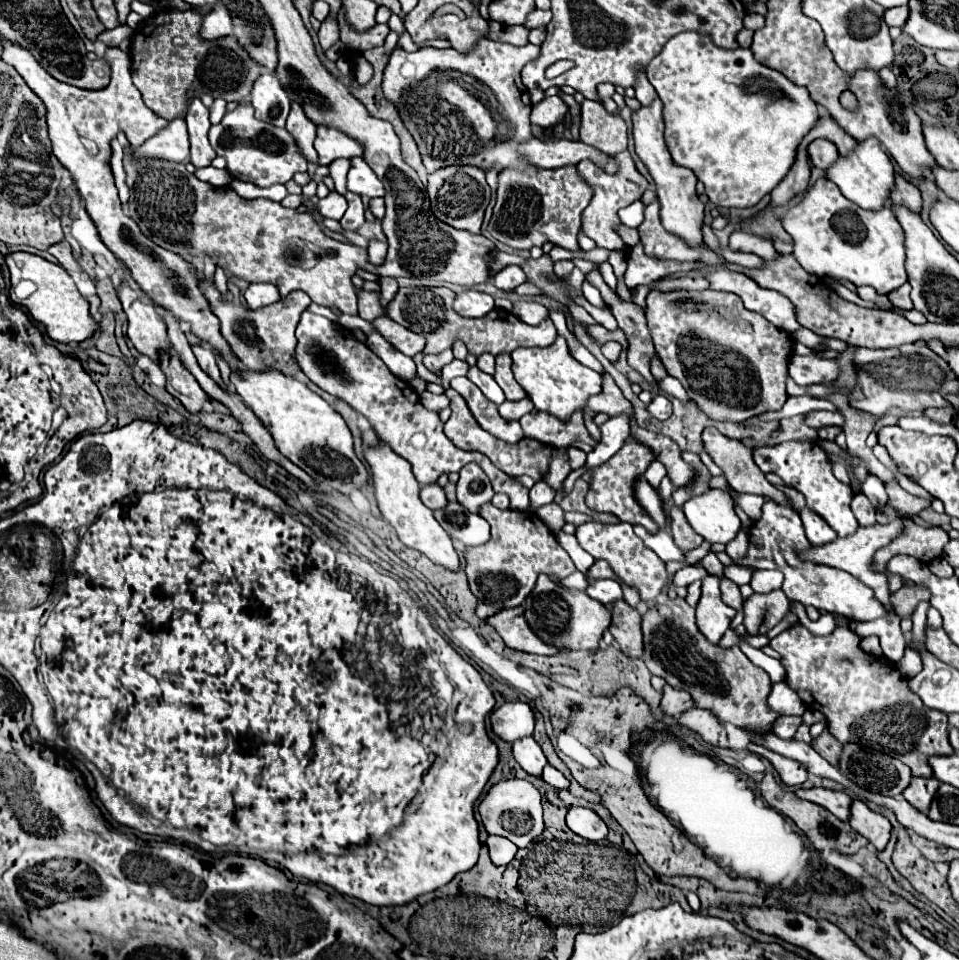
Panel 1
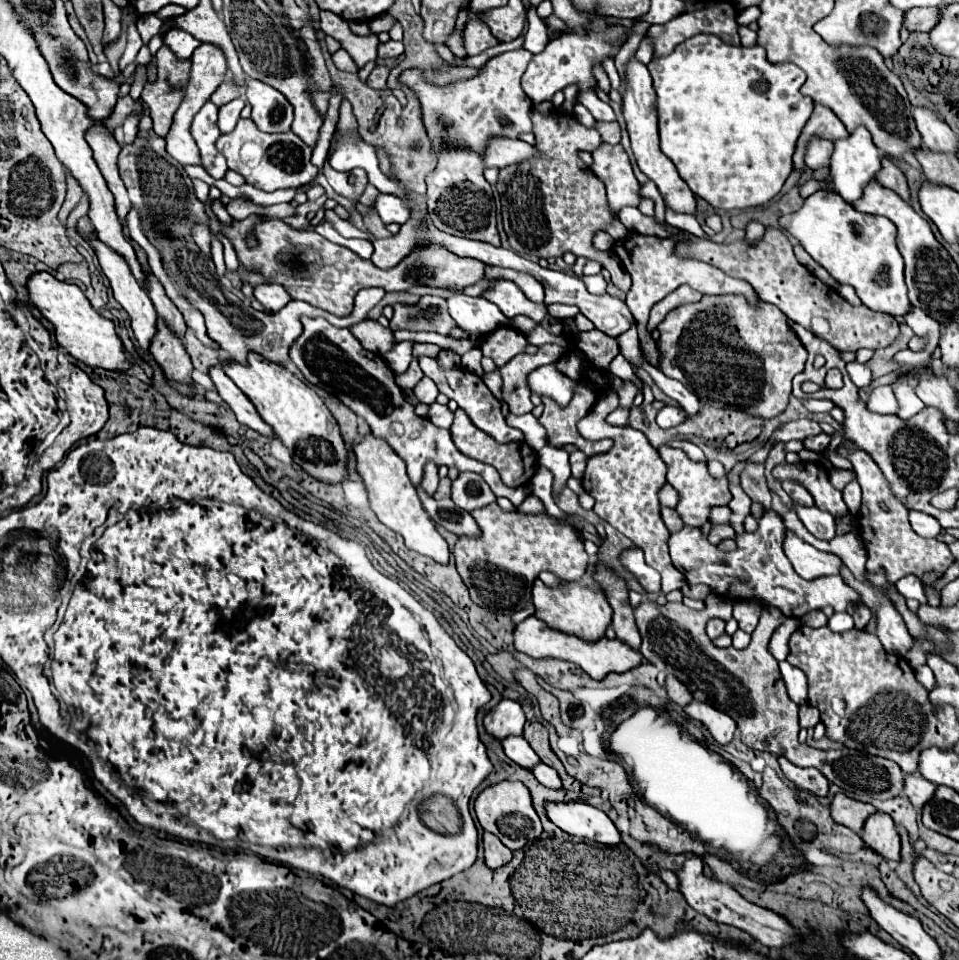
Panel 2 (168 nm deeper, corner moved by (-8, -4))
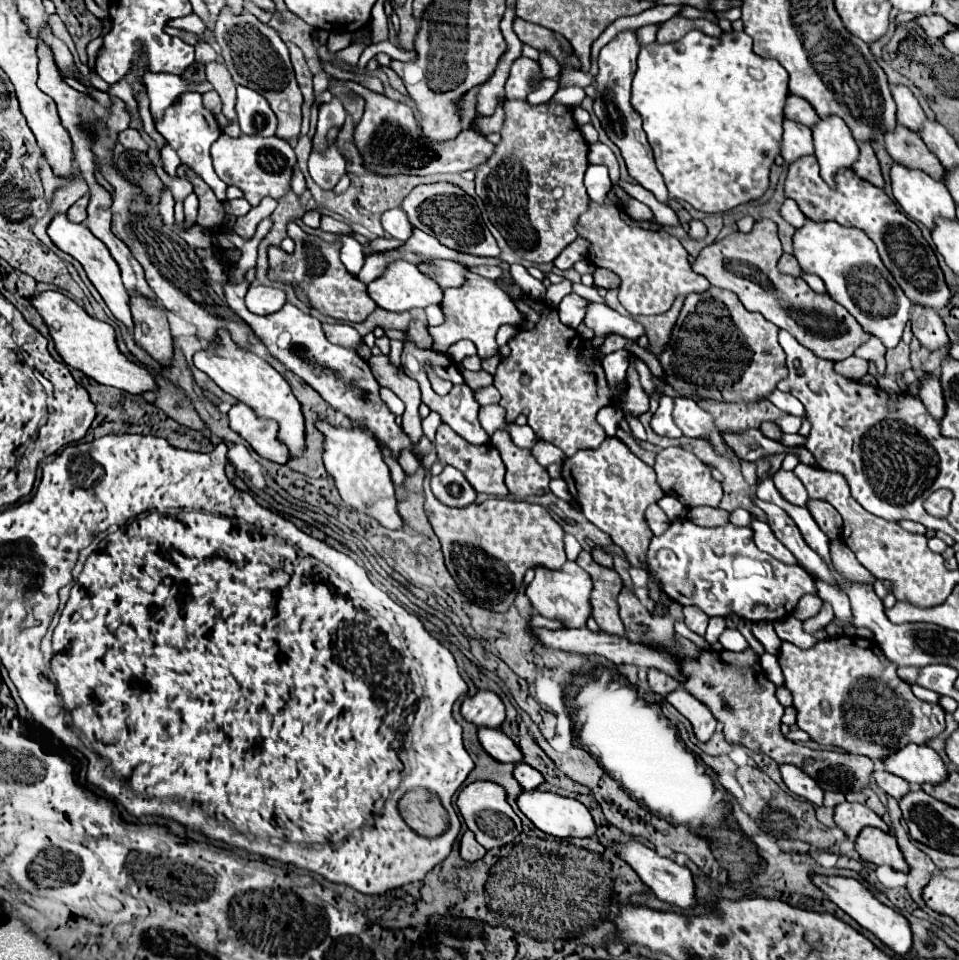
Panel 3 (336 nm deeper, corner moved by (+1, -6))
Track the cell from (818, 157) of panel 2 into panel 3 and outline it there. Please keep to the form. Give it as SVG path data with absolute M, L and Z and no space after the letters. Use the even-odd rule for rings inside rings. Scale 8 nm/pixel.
M784 121L784 137L782 137L782 153L786 163L794 163L800 157L814 155L814 141L812 131L800 123Z

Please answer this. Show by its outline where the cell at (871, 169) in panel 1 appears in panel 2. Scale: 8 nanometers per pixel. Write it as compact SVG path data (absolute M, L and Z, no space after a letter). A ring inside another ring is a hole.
M857 127L849 137L839 139L833 143L831 153L831 175L837 193L847 201L853 203L863 195L863 185L875 179L875 173L881 169L881 153L871 141L871 133L865 127Z

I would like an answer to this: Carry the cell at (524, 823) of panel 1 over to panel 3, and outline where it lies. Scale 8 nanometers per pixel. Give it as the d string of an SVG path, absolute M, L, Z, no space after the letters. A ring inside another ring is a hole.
M476 781L470 783L462 789L462 793L458 795L456 801L466 825L470 831L474 831L476 841L486 847L486 849L494 849L494 847L502 847L506 843L512 843L520 833L522 833L522 823L520 817L514 813L514 809L508 805L506 801L506 791L504 787L490 783L490 781Z

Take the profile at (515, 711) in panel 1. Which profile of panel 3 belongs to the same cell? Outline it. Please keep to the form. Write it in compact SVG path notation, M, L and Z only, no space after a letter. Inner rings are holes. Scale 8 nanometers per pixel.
M478 691L474 697L466 697L460 713L466 721L474 723L476 727L500 729L506 719L504 703L492 691Z

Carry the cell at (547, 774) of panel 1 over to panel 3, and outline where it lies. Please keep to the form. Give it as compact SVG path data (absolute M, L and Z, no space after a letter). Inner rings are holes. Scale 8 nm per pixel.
M518 763L518 765L516 765L516 769L514 769L514 777L516 777L516 781L518 781L526 791L538 789L538 787L544 783L542 773L536 771L534 767L526 765L526 763Z

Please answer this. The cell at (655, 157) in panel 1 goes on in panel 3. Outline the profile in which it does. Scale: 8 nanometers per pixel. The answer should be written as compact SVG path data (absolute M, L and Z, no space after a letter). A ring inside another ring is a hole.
M622 31L606 47L602 47L600 57L598 57L600 71L598 71L596 81L594 81L594 87L598 91L598 95L594 99L594 113L602 121L602 127L606 129L608 137L620 147L630 177L634 181L638 181L642 187L646 187L648 191L652 191L658 201L668 203L668 189L664 185L664 179L662 179L656 163L654 163L652 147L650 147L650 143L646 139L646 133L642 129L642 119L630 103L630 97L632 97L630 85L632 85L632 77L634 77L634 71L636 71L638 51L640 51L640 45L636 41L634 31Z

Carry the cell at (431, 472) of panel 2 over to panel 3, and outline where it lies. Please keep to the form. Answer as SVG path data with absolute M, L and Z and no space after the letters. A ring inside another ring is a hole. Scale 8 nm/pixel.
M402 451L402 455L400 455L398 463L402 465L402 469L404 469L408 475L414 475L414 473L422 467L420 459L418 459L414 453L410 453L410 451Z

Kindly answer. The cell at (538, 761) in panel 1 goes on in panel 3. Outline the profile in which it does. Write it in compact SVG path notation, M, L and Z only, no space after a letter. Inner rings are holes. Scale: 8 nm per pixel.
M482 727L478 729L478 739L482 747L500 763L522 763L522 751L516 747L516 743L506 737L500 729Z

